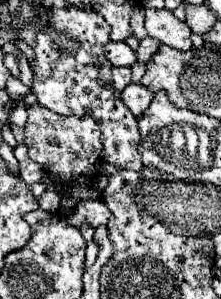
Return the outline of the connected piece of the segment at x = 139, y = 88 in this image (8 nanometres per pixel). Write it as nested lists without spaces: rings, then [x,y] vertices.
[[[131,83],[121,93],[121,101],[129,107],[129,111],[135,115],[135,119],[139,119],[141,113],[145,113],[151,99],[153,99],[153,93],[149,93],[149,89],[145,89],[143,85],[135,85],[135,83]]]

